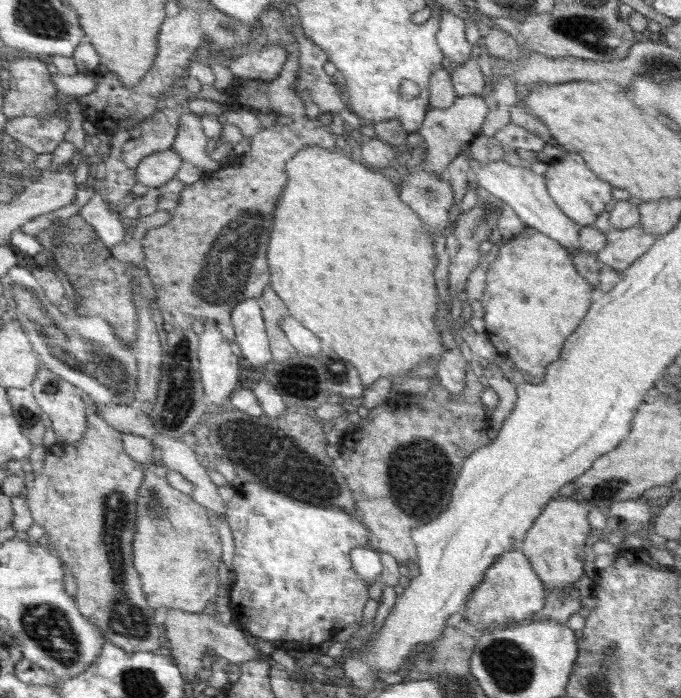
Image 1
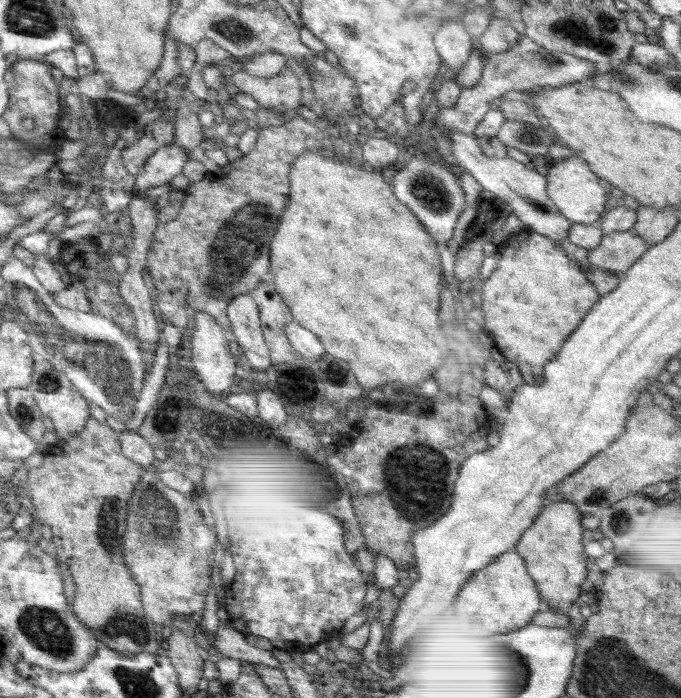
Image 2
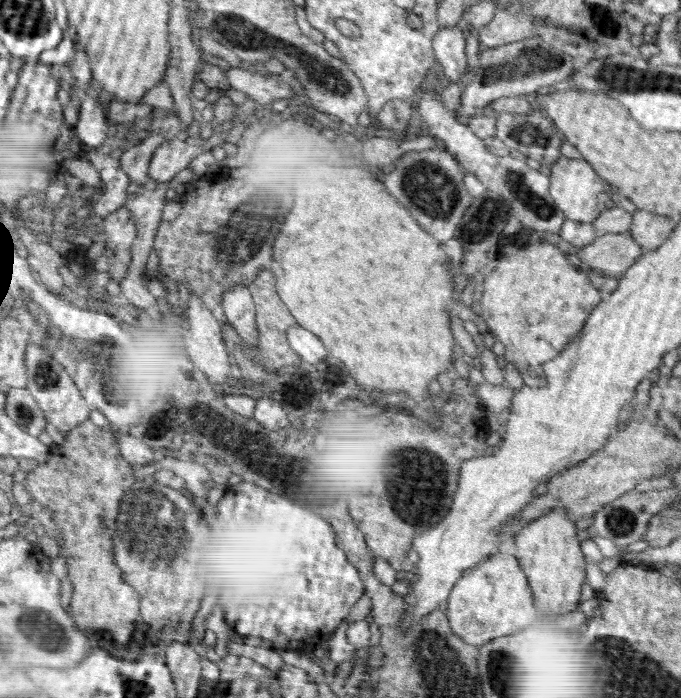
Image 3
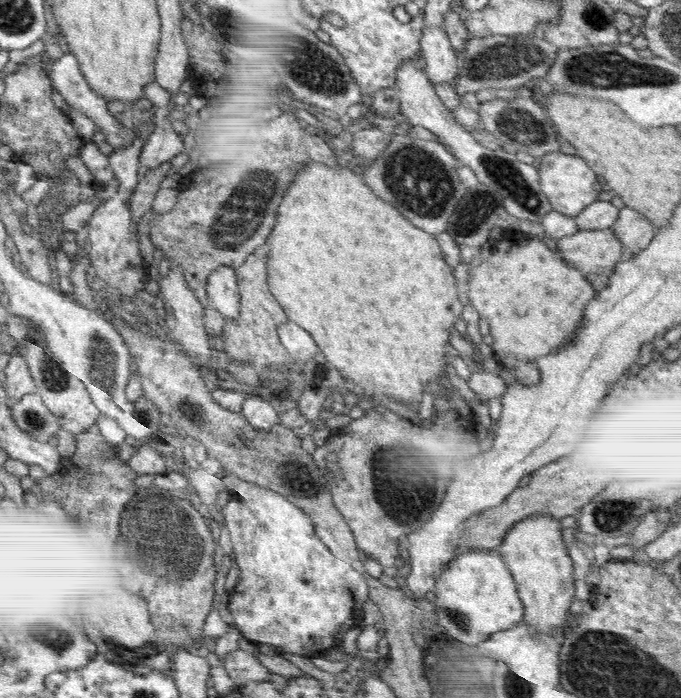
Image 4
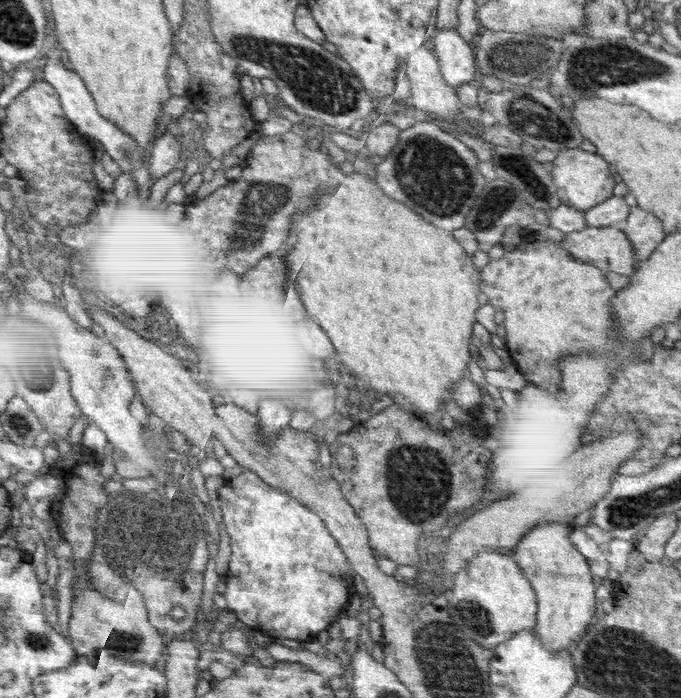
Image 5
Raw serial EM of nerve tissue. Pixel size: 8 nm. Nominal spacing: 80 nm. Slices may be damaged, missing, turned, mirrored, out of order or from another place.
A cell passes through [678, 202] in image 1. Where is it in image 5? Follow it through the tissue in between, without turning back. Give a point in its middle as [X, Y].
[646, 231]

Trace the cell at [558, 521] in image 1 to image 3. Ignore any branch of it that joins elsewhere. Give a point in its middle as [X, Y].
[550, 554]

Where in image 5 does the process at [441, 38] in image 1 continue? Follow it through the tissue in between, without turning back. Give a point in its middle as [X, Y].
[458, 61]

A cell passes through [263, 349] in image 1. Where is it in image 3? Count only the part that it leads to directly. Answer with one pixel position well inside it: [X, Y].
[239, 307]

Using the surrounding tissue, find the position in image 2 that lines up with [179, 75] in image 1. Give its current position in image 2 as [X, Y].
[179, 75]

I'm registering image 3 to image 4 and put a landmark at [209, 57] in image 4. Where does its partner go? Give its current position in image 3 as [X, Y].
[220, 63]

